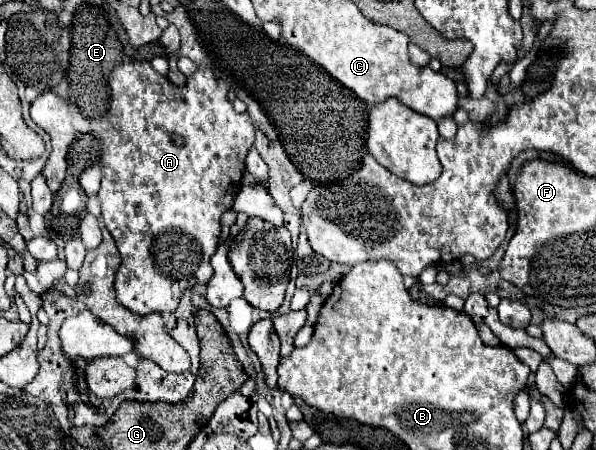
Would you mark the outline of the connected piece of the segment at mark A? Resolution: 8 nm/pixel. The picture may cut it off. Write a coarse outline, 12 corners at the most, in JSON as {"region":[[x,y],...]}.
{"region":[[201,66],[109,76],[101,214],[117,302],[211,280],[255,140]]}

